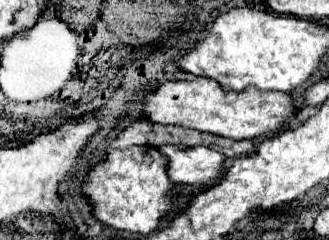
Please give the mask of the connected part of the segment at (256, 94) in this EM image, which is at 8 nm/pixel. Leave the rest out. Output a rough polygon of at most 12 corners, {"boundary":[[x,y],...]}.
{"boundary":[[167,81],[141,99],[151,123],[231,139],[273,135],[287,93]]}

